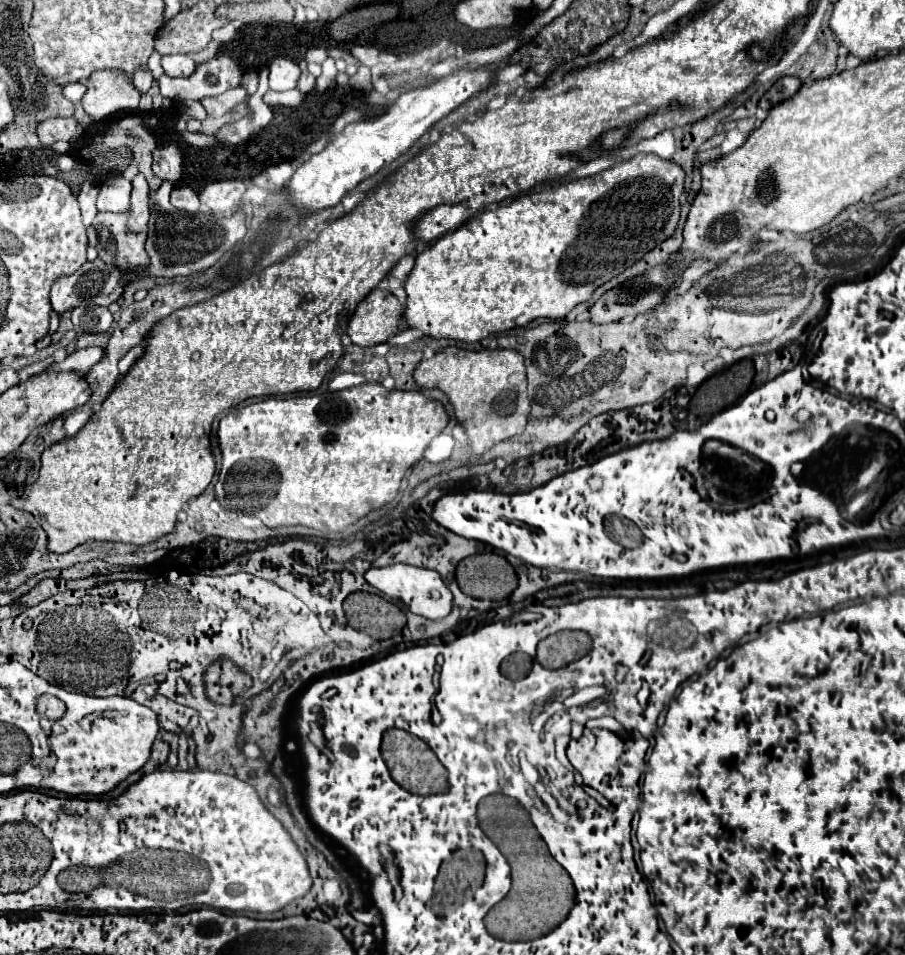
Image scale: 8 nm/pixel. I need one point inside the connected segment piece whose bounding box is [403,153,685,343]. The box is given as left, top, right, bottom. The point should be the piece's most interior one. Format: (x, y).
(544, 253)

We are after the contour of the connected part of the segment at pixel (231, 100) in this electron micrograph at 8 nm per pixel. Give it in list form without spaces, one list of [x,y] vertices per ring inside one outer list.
[[[235,87],[235,89],[225,91],[223,95],[205,97],[201,103],[203,103],[203,107],[207,109],[209,117],[223,117],[223,115],[227,115],[229,111],[233,111],[235,105],[243,103],[245,97],[247,97],[247,91],[245,91],[243,87]]]

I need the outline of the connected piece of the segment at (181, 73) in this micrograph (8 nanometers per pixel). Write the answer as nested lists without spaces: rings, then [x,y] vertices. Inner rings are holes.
[[[167,55],[161,65],[169,77],[189,77],[195,71],[195,61],[189,55]]]

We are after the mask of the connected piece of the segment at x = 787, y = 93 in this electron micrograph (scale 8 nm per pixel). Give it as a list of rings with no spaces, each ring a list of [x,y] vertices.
[[[781,77],[769,87],[769,91],[765,93],[765,99],[769,107],[775,107],[777,103],[793,97],[799,91],[799,87],[801,87],[801,81],[797,77]]]

